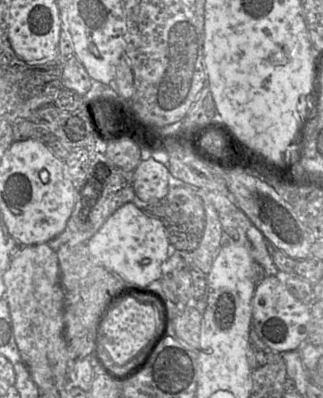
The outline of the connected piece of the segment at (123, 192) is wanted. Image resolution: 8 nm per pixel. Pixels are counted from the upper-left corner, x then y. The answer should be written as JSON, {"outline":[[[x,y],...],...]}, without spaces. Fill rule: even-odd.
{"outline":[[[101,152],[90,153],[89,164],[86,167],[84,177],[73,184],[75,205],[66,228],[58,236],[47,242],[48,246],[55,252],[64,244],[87,243],[116,210],[135,200],[133,171],[126,171],[117,167]]]}

